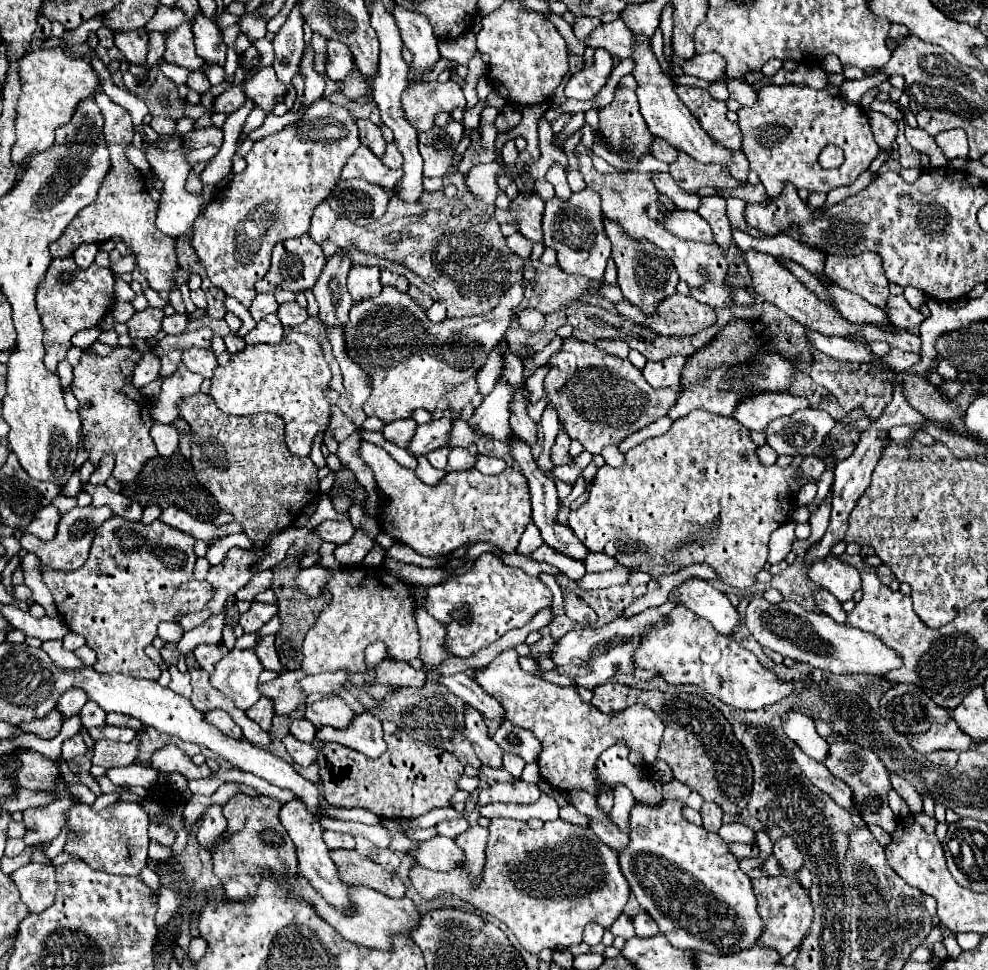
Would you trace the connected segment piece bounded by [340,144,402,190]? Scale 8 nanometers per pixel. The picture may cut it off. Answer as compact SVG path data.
M358 146L358 150L348 158L346 166L342 168L340 178L348 180L348 178L364 178L372 184L378 184L386 190L394 188L394 182L398 182L398 178L402 176L402 170L392 170L386 168L366 146Z

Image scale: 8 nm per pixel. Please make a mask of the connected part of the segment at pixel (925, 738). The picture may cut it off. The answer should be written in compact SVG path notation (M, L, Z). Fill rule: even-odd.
M950 720L948 724L934 724L930 726L928 732L918 734L918 736L906 736L908 744L920 752L920 754L930 754L934 750L956 750L962 752L966 748L972 748L970 738L966 738L966 734L962 734L962 730L956 726L954 720Z

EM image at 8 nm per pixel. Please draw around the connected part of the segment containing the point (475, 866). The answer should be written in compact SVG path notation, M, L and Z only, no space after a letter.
M470 826L466 832L454 838L454 842L466 854L466 866L474 878L480 878L484 866L484 848L486 848L486 828Z

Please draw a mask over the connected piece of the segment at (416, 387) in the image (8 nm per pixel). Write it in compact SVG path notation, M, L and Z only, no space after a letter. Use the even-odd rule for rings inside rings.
M384 286L378 296L354 302L342 332L350 360L370 378L372 392L364 402L366 416L394 422L398 418L412 418L412 412L418 408L434 412L446 392L458 388L486 364L494 346L502 342L512 310L522 298L522 286L510 286L492 312L484 316L446 318L440 324L430 322L426 310L410 294L394 286Z

